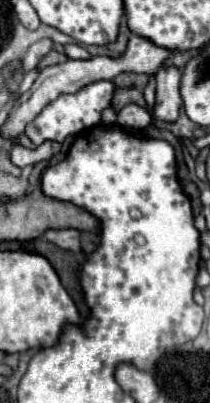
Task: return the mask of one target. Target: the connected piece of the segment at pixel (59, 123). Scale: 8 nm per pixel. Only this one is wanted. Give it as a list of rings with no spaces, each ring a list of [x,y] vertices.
[[[99,80],[95,84],[89,84],[75,94],[65,94],[65,96],[57,98],[53,104],[49,104],[33,122],[27,124],[25,136],[31,138],[33,144],[37,144],[37,146],[47,140],[63,144],[69,136],[97,126],[101,122],[101,112],[111,106],[113,96],[115,96],[115,84],[109,80]]]

